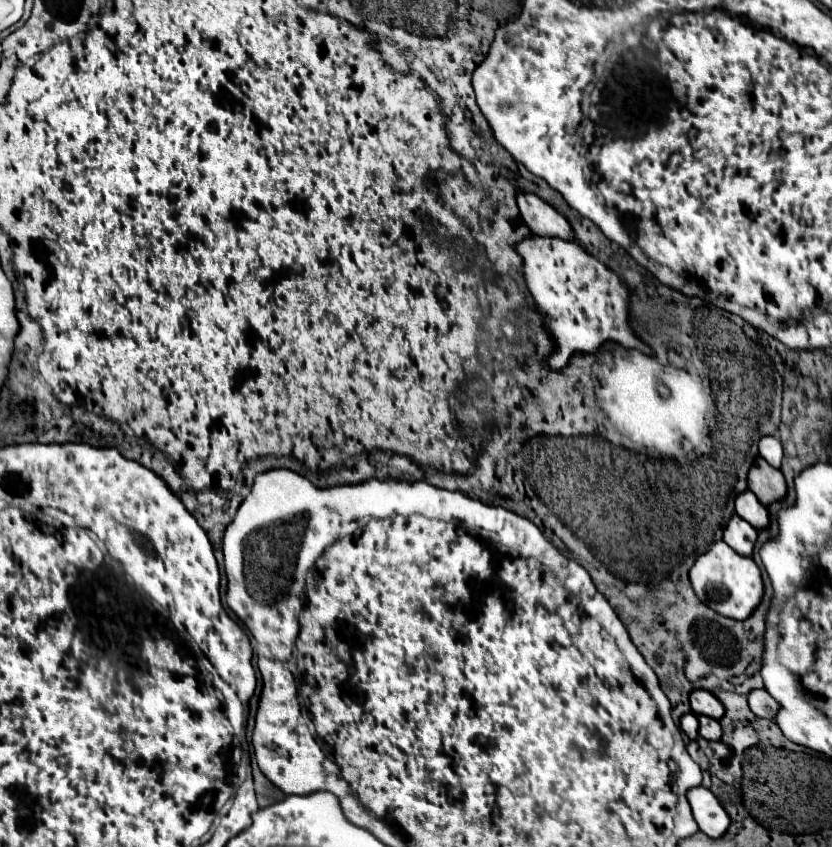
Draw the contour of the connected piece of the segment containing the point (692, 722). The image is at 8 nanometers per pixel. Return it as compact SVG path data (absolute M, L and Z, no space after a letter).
M687 713L681 717L681 729L685 731L685 735L689 739L697 739L699 737L699 721L695 713Z

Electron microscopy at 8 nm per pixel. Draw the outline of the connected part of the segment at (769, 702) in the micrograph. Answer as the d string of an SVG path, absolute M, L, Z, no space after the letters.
M755 689L749 693L749 707L755 715L763 719L773 719L779 711L777 701L769 693L765 693L765 689Z

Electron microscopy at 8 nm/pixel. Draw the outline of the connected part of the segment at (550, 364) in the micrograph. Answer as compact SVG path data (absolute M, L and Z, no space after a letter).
M531 235L515 245L523 259L523 277L533 297L533 305L543 315L545 331L549 333L555 349L545 357L547 369L559 373L577 353L597 353L607 343L619 343L625 349L637 349L653 357L653 349L645 345L629 325L629 289L597 257L587 253L579 241L565 241L557 237Z

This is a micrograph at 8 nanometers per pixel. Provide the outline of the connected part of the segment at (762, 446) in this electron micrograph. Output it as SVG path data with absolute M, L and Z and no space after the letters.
M761 437L759 441L759 455L773 467L781 467L783 461L783 447L777 437Z

